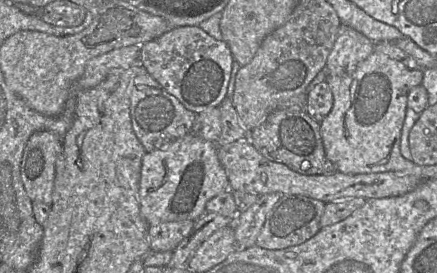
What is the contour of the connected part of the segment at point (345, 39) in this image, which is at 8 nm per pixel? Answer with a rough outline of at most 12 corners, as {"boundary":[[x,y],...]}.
{"boundary":[[340,25],[326,66],[347,76],[374,43]]}

